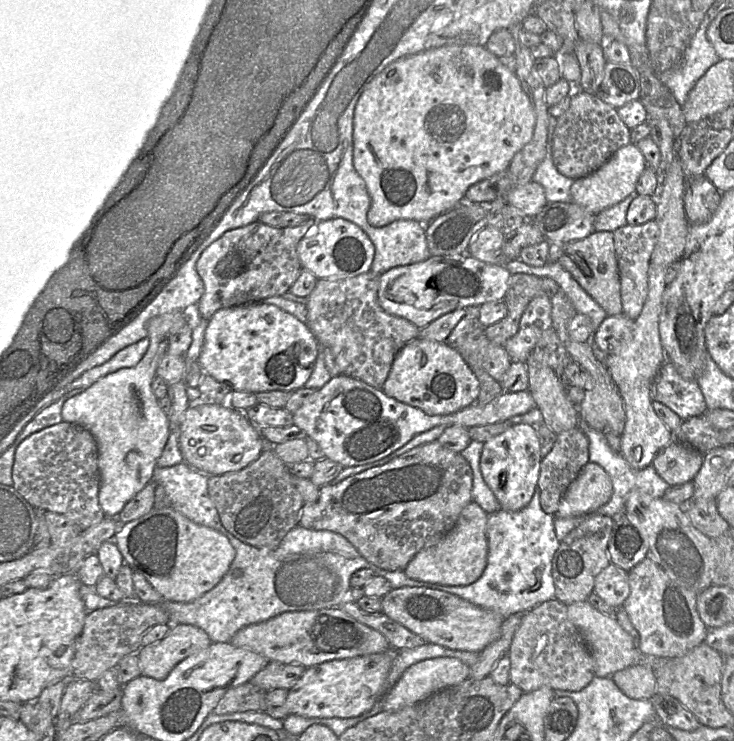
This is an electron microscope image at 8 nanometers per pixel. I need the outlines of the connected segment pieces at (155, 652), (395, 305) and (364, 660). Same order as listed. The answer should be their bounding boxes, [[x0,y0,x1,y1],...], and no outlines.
[[138,624,211,680],[377,254,510,329],[287,650,395,718]]

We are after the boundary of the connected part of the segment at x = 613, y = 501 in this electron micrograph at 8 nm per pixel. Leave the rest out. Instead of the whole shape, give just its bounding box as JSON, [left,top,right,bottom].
[579,415,670,518]

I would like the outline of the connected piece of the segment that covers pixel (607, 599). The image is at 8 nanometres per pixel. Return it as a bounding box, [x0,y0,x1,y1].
[593,563,630,607]

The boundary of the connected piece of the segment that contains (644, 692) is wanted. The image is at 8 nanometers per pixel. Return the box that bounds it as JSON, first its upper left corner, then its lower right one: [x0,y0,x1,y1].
[611,662,657,700]

